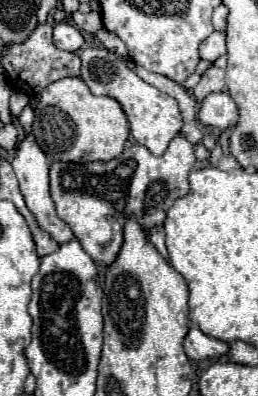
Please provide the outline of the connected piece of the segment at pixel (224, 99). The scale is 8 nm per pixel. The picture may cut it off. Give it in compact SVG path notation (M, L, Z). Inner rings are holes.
M215 92L203 100L197 116L205 126L227 130L237 124L237 104L227 92Z

